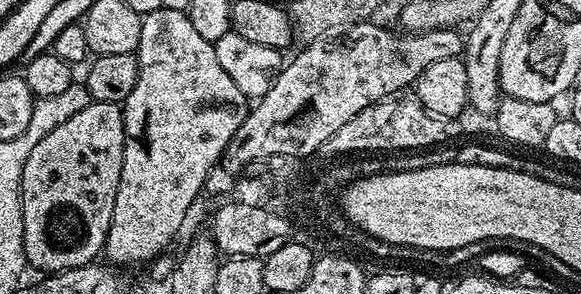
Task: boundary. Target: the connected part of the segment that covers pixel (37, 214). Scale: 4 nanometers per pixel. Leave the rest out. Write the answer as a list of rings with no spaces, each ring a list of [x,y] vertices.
[[[91,102],[82,112],[74,112],[70,120],[58,124],[54,132],[44,134],[38,144],[34,144],[34,152],[26,156],[26,168],[22,168],[20,181],[20,207],[22,208],[22,224],[24,225],[24,257],[27,265],[36,270],[44,270],[45,275],[61,274],[64,270],[73,270],[79,266],[89,265],[95,254],[99,255],[104,248],[104,241],[110,228],[110,220],[114,212],[114,200],[118,192],[118,180],[122,176],[122,156],[124,155],[124,111],[114,102]]]

